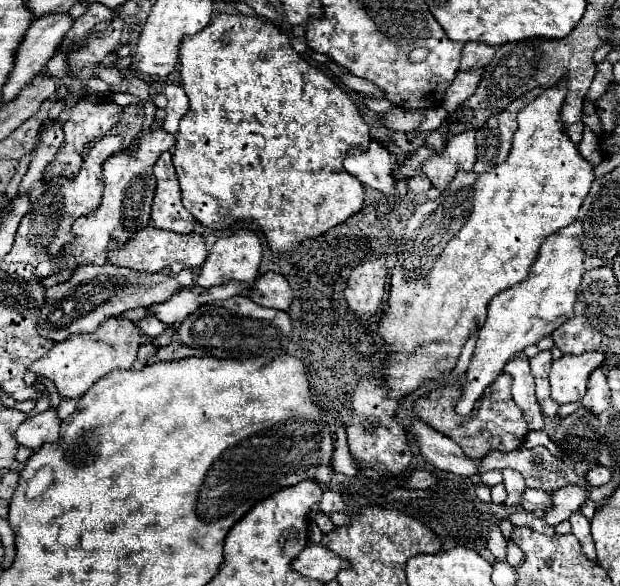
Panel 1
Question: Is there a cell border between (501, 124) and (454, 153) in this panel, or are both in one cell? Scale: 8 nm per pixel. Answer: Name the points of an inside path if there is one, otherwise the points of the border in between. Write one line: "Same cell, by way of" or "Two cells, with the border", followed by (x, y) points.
Two cells, with the border (473, 171), (477, 159), (477, 145), (475, 142), (476, 131)

